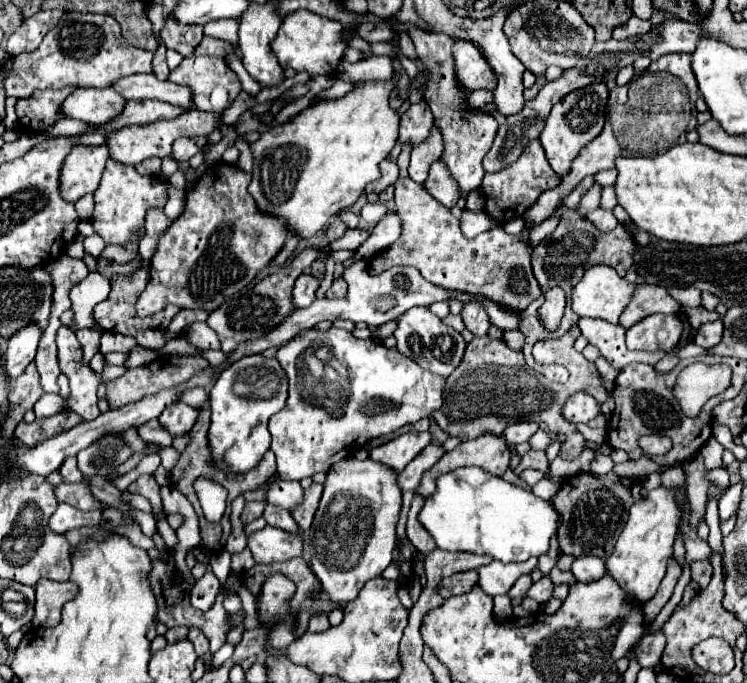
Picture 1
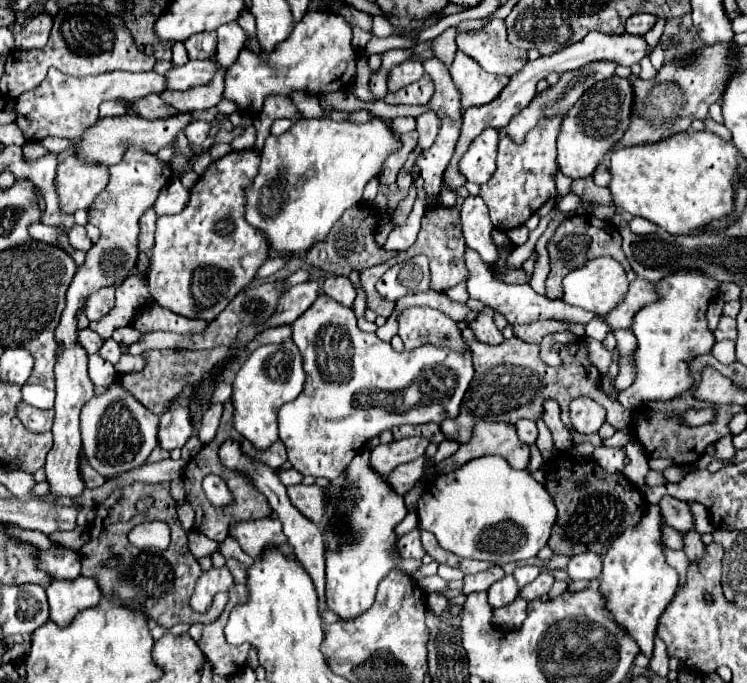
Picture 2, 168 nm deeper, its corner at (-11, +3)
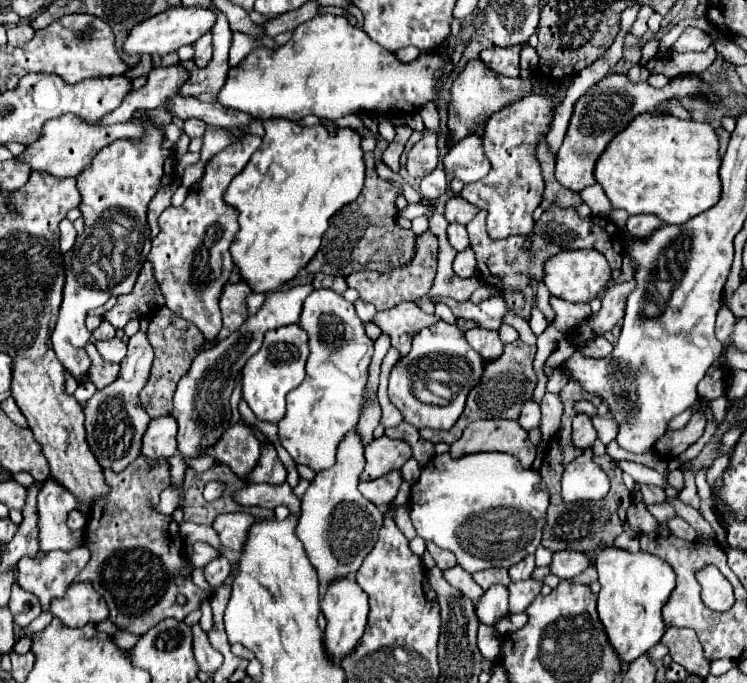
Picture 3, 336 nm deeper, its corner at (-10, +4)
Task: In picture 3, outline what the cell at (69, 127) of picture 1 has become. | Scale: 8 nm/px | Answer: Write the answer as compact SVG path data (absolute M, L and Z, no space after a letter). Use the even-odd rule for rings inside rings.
M181 65L171 67L157 67L151 69L145 87L139 91L127 93L123 103L107 113L99 123L101 125L113 125L113 123L127 123L135 111L151 111L163 105L167 97L175 97L179 93L181 85L189 79L189 73Z

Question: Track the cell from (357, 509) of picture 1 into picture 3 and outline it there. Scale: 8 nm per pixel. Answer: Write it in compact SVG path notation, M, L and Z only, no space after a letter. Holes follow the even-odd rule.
M353 577L333 581L327 587L327 593L325 593L323 601L321 601L321 611L323 611L325 619L327 619L327 627L323 631L323 647L325 647L327 655L329 655L329 659L335 659L335 663L339 665L343 661L343 657L347 657L347 655L351 655L355 651L355 645L363 637L363 631L365 631L365 625L367 625L367 613L369 613L367 595L355 583Z

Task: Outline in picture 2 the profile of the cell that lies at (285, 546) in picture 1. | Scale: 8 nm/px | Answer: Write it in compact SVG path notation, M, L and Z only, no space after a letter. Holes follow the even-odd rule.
M272 518L236 522L236 526L230 526L230 534L236 538L242 550L250 554L254 560L262 558L262 552L268 548L268 544L272 546L286 544L280 520Z

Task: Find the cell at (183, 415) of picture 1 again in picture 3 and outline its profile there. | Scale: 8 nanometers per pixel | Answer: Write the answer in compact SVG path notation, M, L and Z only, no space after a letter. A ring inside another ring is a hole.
M173 415L151 419L147 433L143 435L143 457L157 461L157 459L169 459L177 451L177 421Z

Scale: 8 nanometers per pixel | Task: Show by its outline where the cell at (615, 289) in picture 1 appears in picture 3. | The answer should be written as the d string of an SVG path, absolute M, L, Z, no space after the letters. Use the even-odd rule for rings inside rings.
M577 249L577 251L563 251L555 257L549 257L543 265L545 277L543 283L549 289L553 297L571 301L571 303L587 303L597 297L597 293L603 289L603 285L611 279L611 269L607 265L607 259L599 255L595 249Z

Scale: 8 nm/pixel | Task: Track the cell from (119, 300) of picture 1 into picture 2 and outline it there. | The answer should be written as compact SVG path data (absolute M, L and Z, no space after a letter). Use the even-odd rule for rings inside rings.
M108 286L104 290L94 292L88 302L86 302L86 316L90 320L100 320L102 316L106 316L115 305L116 286Z

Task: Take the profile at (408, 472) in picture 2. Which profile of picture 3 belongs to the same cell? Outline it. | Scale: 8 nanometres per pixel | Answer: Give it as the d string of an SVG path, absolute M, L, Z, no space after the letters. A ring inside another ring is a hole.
M391 471L379 479L367 481L367 483L359 483L359 491L363 493L363 497L367 497L371 503L375 505L389 505L393 501L393 497L399 491L401 485L401 473L399 471Z

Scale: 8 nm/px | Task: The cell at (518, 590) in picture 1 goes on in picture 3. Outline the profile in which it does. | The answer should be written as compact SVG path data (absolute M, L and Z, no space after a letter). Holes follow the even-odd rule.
M535 555L531 557L525 557L523 561L515 563L513 567L509 567L509 577L511 581L521 581L521 579L529 579L531 573L535 569Z

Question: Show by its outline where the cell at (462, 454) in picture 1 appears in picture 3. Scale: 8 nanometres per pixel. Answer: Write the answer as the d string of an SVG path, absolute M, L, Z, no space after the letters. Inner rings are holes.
M511 419L473 421L459 441L451 445L451 457L463 457L481 451L503 451L515 455L523 467L531 469L537 449L529 441L527 431Z

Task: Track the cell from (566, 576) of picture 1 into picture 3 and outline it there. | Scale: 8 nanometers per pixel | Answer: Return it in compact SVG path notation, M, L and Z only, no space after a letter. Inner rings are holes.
M427 543L427 551L431 553L431 557L435 559L435 563L437 563L437 567L439 567L441 571L457 565L457 559L455 559L455 555L453 555L451 551L443 551L443 549L439 549L439 547L433 545L433 543Z

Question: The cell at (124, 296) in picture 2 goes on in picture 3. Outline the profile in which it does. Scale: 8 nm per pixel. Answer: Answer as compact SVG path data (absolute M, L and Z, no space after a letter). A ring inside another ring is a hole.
M145 261L137 277L135 289L129 295L117 297L117 305L109 313L105 313L105 319L117 329L123 329L131 319L149 315L157 307L163 307L163 295L159 285L155 285L151 263Z

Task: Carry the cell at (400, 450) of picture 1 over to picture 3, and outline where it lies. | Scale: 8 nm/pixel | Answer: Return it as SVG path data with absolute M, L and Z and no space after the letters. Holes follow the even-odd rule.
M379 437L373 439L365 447L365 469L361 473L361 481L371 481L377 477L383 477L385 473L393 469L401 469L401 465L411 457L411 447L403 441Z

